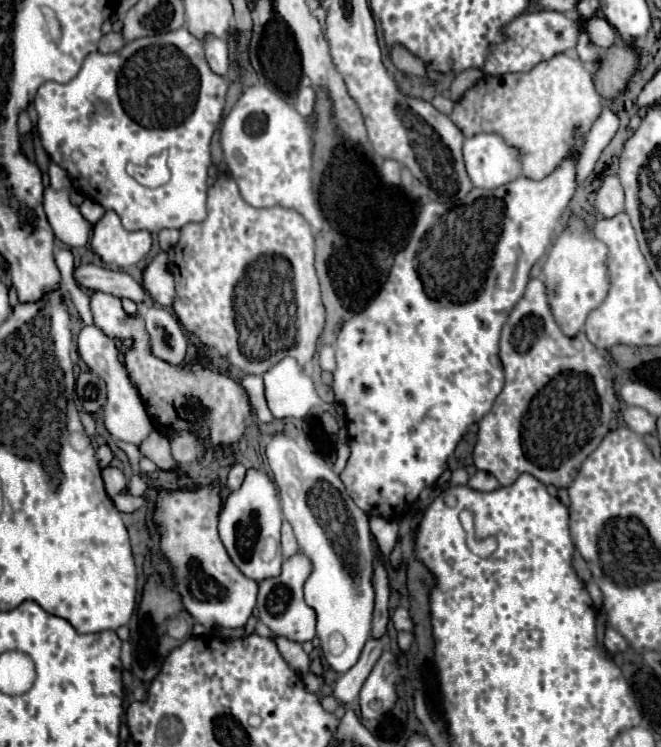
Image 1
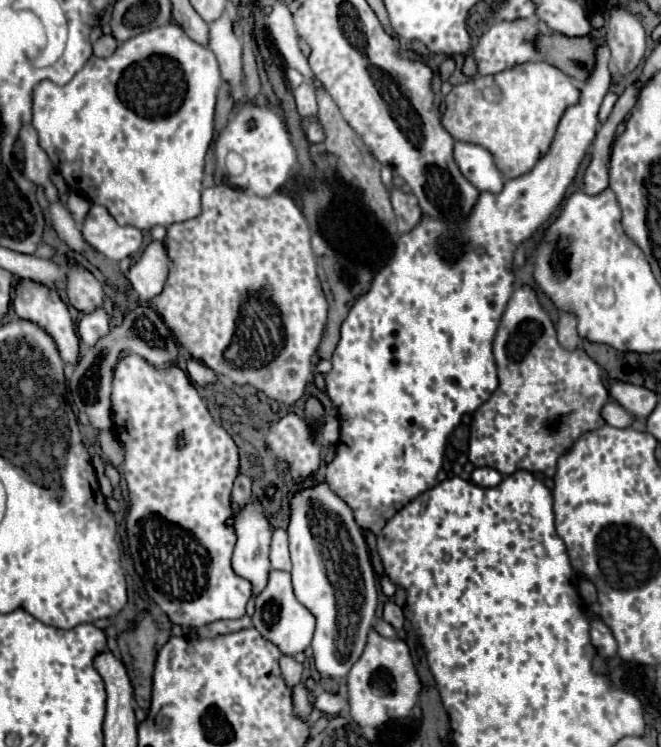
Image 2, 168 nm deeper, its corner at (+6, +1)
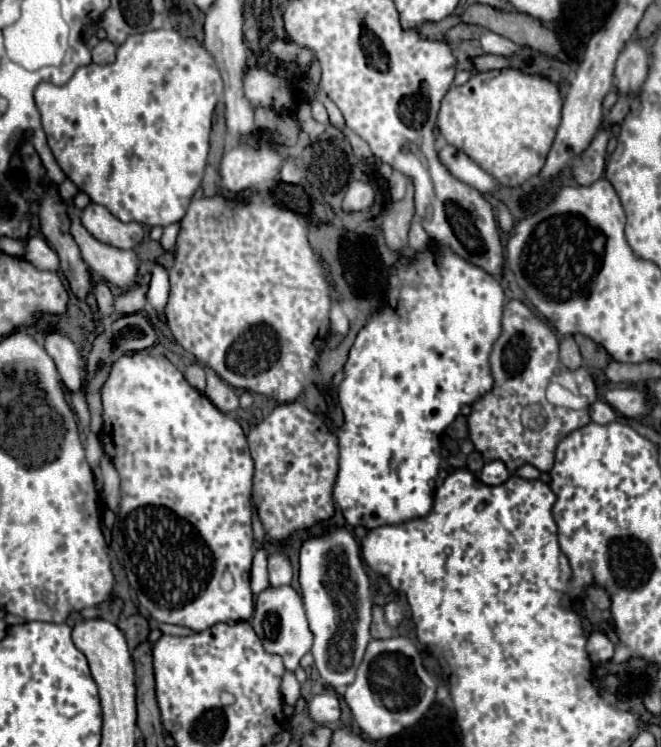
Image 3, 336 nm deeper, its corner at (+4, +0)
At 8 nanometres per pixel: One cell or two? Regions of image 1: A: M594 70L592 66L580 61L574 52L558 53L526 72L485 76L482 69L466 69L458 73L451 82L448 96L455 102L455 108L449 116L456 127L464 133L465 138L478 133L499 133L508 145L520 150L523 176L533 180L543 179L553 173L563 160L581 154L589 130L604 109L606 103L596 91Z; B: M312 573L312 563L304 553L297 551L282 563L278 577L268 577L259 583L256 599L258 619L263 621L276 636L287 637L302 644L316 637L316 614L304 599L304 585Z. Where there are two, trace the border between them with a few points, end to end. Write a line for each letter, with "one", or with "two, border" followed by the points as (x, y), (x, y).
A: two, border (484, 76), (477, 80), (456, 102)
B: one

